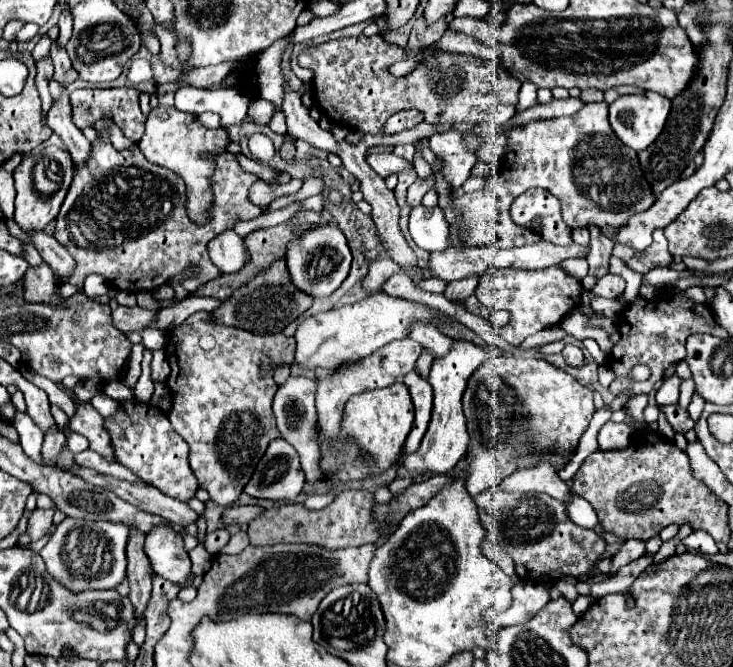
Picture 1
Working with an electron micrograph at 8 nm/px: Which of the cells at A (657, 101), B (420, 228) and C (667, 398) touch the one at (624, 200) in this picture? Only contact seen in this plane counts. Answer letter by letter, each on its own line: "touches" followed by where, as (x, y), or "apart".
A: touches (615, 134)
B: touches (447, 237)
C: apart

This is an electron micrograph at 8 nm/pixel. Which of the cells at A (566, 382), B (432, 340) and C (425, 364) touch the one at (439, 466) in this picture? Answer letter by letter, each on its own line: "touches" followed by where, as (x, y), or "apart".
A: touches (462, 407)
B: touches (447, 352)
C: touches (429, 370)

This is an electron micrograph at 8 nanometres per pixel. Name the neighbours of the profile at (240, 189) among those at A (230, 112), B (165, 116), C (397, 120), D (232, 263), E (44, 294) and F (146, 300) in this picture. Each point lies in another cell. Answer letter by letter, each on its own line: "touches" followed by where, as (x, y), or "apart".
A: apart
B: touches (186, 183)
C: apart
D: touches (208, 253)
E: touches (53, 279)
F: touches (144, 290)

